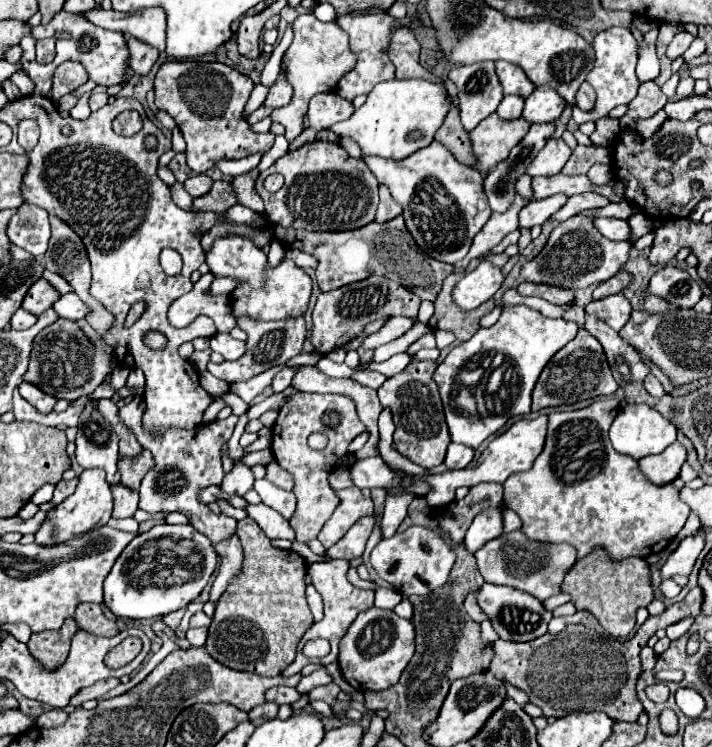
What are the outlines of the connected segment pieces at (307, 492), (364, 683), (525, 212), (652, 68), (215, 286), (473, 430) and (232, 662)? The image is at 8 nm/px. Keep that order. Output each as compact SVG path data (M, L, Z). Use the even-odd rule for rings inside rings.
M295 394L291 396L283 408L279 410L279 418L273 426L273 456L279 462L281 468L293 474L295 478L295 496L297 496L297 510L291 518L291 528L297 534L299 542L307 542L311 538L317 538L319 530L327 522L327 518L333 514L333 510L339 504L339 498L335 490L327 484L329 472L325 472L325 464L333 464L337 458L347 454L349 442L367 432L365 424L357 418L357 408L349 396L341 394ZM313 432L323 432L329 438L329 444L323 450L313 450L307 446L307 438Z
M369 608L351 624L339 644L339 666L343 678L359 692L387 690L397 684L401 672L415 652L415 630L409 620L399 618L393 610Z
M549 196L543 200L531 200L521 212L519 212L519 226L525 228L533 228L537 224L547 222L565 202L569 200L569 196Z
M655 28L643 34L643 42L637 46L639 48L639 60L637 60L637 78L639 82L649 82L659 76L659 58L656 54L656 40L659 29Z
M218 277L212 282L209 294L230 294L231 290L237 286L237 280L230 277Z
M503 306L503 312L497 324L493 324L491 328L479 328L471 340L455 346L433 374L439 386L441 398L443 398L443 408L445 408L445 418L447 418L451 440L477 448L485 438L495 434L509 418L529 414L531 390L541 370L553 358L555 352L559 352L567 342L571 342L577 336L577 330L579 326L575 322L567 322L563 318L557 318L557 320L545 318L543 314L527 306ZM461 408L469 410L469 416L463 416Z
M251 518L237 522L237 536L243 544L241 576L229 582L229 588L217 602L205 648L217 662L233 670L277 676L293 662L299 640L313 626L303 582L307 564L293 550L273 548Z

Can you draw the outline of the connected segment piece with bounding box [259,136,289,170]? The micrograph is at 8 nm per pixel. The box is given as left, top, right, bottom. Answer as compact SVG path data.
M277 136L273 148L263 156L263 160L261 160L261 164L259 164L259 170L267 170L267 168L269 168L275 160L279 160L287 150L289 150L289 142L285 140L285 136Z

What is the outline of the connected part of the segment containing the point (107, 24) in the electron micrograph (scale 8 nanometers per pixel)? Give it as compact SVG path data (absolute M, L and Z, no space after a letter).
M93 8L83 14L91 24L97 24L107 30L119 30L123 34L131 34L157 50L165 50L165 10L163 8L143 8L133 14L123 14L115 10Z

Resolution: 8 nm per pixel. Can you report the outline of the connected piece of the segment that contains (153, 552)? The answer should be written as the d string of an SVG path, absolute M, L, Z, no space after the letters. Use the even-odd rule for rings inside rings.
M157 524L149 532L139 534L135 540L131 540L129 546L117 558L113 570L105 580L105 606L115 616L123 616L123 618L165 616L193 602L207 586L211 574L215 572L215 566L217 566L217 552L211 546L211 540L205 538L201 532L197 532L189 524L179 524L179 526Z

